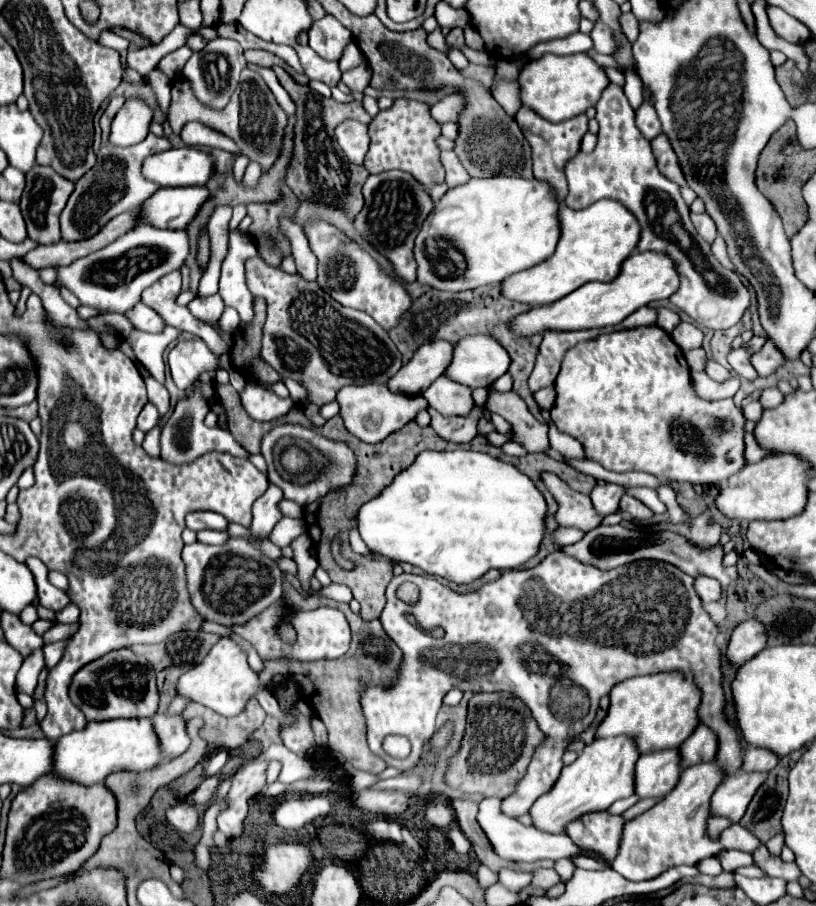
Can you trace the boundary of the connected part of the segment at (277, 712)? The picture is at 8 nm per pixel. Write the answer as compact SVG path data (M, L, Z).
M220 638L220 642L208 652L204 662L198 664L196 668L188 670L178 680L178 694L184 694L184 696L192 698L194 702L208 706L208 708L212 708L214 712L218 712L222 716L236 716L244 710L248 698L258 698L258 702L262 704L262 708L268 714L276 716L280 724L286 722L288 714L280 710L278 700L274 698L274 694L268 688L262 686L256 672L248 666L246 658L248 658L248 654L232 638Z

